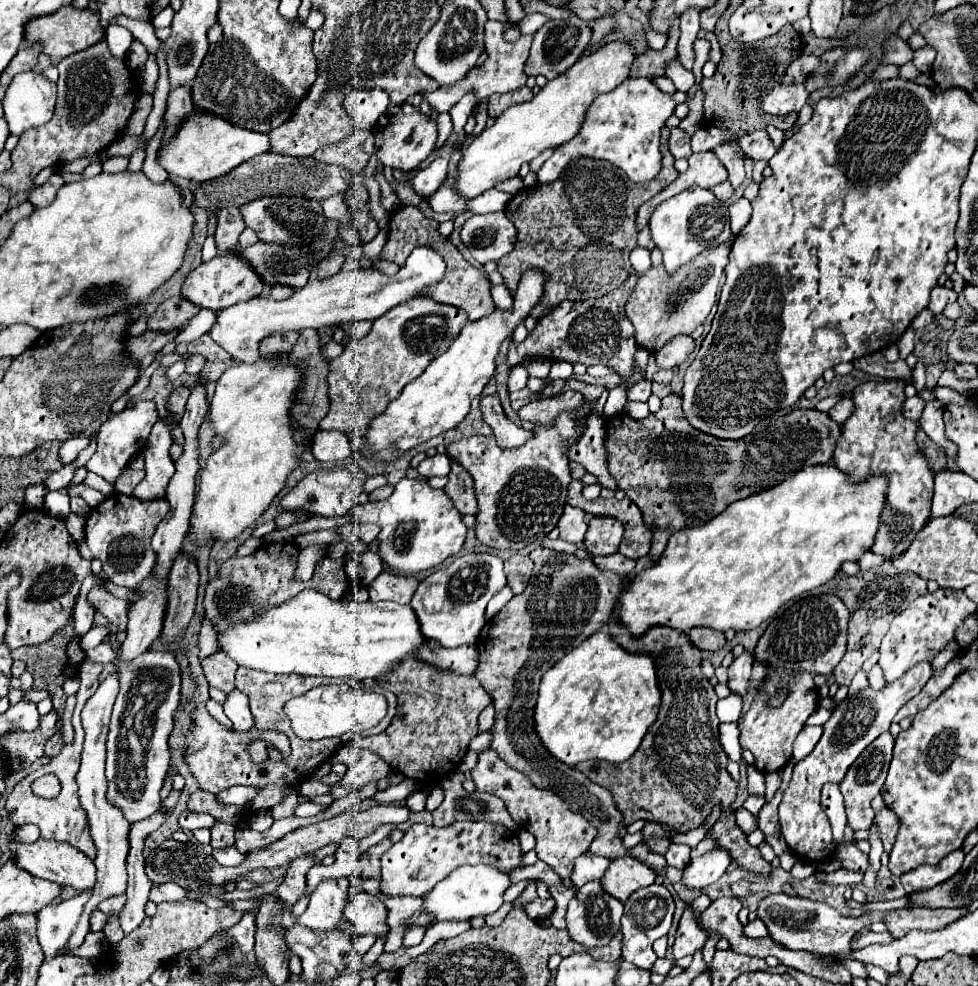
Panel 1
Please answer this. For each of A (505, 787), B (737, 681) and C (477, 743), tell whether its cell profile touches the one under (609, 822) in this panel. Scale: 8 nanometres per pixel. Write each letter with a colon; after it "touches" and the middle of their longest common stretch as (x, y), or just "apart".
A: touches (549, 789)
B: apart
C: touches (489, 739)

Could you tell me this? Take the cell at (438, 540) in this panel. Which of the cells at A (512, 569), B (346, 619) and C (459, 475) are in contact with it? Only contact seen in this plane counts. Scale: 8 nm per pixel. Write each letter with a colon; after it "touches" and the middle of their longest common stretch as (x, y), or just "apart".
A: apart
B: apart
C: touches (451, 501)

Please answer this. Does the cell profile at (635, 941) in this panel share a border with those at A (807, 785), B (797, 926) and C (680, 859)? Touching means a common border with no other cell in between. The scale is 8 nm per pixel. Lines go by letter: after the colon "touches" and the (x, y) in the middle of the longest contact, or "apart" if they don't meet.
A: apart
B: apart
C: apart

